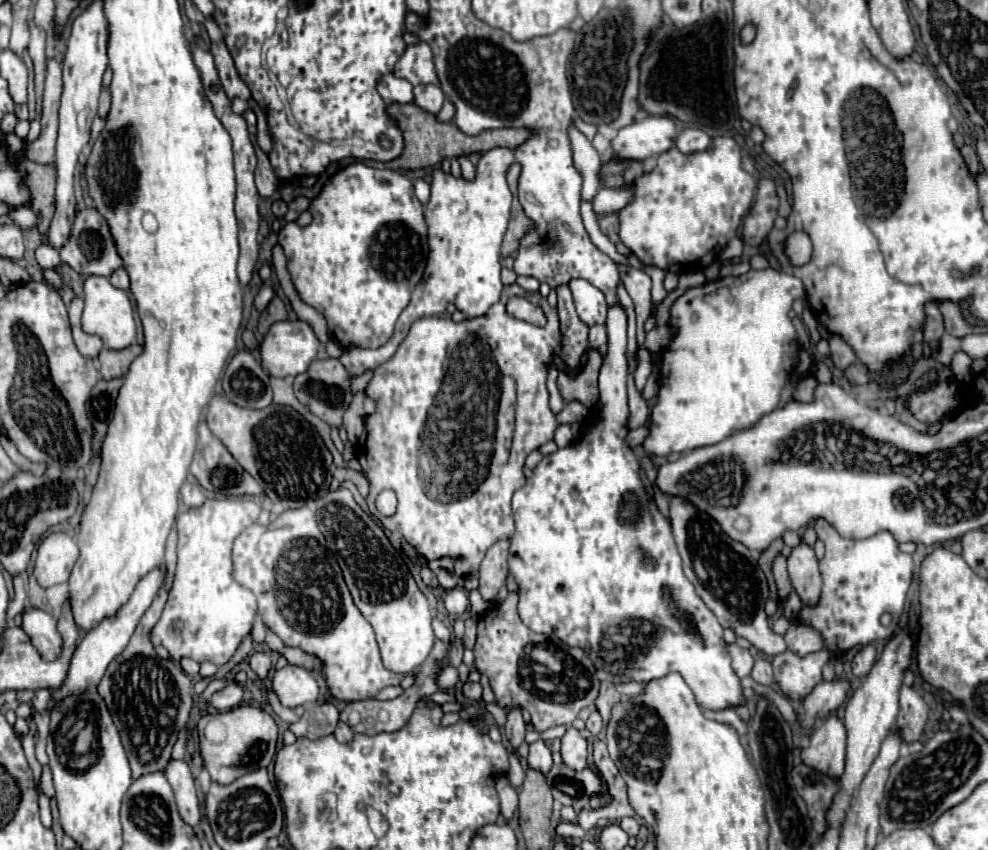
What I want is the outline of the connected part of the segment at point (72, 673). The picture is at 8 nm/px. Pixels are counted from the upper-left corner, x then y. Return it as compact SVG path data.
M161 566L153 568L147 576L143 576L139 580L139 584L135 586L131 598L127 600L127 604L123 604L123 608L115 614L115 616L107 616L103 618L95 628L91 628L83 640L79 642L75 654L73 654L73 660L71 660L71 666L69 666L69 676L67 676L67 682L55 692L55 698L63 698L63 696L69 696L69 694L77 694L77 692L83 692L87 690L87 682L93 680L93 682L99 682L107 670L107 666L111 664L111 660L115 660L115 656L119 656L123 652L123 648L127 648L139 620L143 618L143 614L147 612L147 608L151 606L151 602L155 600L155 596L159 594L159 588L163 588L163 580L165 580L165 574L161 570Z

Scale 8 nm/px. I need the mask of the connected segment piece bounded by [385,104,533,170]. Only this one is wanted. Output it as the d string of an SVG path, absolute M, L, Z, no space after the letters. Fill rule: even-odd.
M389 104L387 112L399 122L403 136L405 136L405 150L399 158L391 160L385 164L385 168L391 170L419 170L419 168L433 168L439 164L443 158L453 158L453 156L467 156L475 152L489 152L495 146L503 146L509 150L519 148L529 136L533 136L533 130L529 128L501 128L501 130L487 130L477 136L467 136L463 134L453 122L441 122L435 114L415 106L415 104Z

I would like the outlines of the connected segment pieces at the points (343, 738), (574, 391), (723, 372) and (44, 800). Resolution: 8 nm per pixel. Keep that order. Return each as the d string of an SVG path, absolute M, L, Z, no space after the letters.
M339 722L337 728L335 728L335 732L333 732L333 736L335 736L339 742L351 742L351 738L353 738L353 730L351 730L349 724Z
M589 350L587 364L579 370L579 374L569 376L567 372L561 372L557 378L557 386L561 390L561 396L565 402L577 400L587 408L593 408L599 400L597 390L597 376L601 368L601 354L597 350Z
M763 268L691 288L673 304L671 324L675 324L679 332L663 354L663 380L657 404L651 410L651 434L643 442L647 454L671 456L717 444L743 428L755 426L767 412L777 408L787 374L797 356L797 334L787 314L801 296L805 296L805 288L799 278Z
M39 793L38 802L41 822L46 828L51 828L53 818L50 807L50 799L43 793Z

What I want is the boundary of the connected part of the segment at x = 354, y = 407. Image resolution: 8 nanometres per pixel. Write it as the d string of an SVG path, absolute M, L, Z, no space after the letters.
M355 394L351 406L347 408L347 412L343 416L343 428L347 430L347 436L349 436L351 444L357 444L357 438L363 432L363 422L365 422L363 398L365 398L365 394Z

